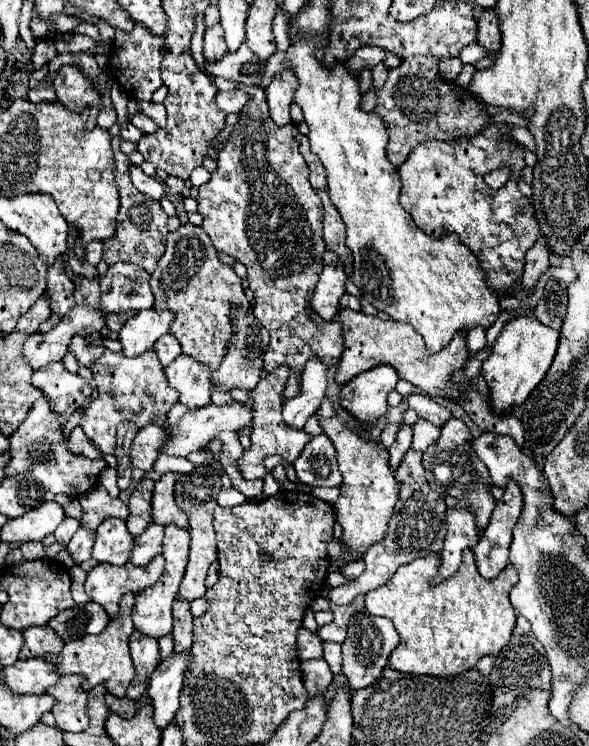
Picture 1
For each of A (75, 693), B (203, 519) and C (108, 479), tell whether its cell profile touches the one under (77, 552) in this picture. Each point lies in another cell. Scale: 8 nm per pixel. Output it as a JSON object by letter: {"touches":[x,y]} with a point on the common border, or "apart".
{"A":"apart","B":"apart","C":"apart"}

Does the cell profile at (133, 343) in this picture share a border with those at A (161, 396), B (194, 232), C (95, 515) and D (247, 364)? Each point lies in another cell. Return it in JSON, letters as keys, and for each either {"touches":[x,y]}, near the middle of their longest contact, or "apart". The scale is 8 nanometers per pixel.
{"A":{"touches":[135,355]},"B":{"touches":[168,311]},"C":"apart","D":"apart"}

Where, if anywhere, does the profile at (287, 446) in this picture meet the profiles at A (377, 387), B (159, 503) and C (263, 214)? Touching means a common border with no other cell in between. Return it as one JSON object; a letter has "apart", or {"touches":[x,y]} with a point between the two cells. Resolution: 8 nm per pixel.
{"A":"apart","B":"apart","C":{"touches":[285,381]}}

